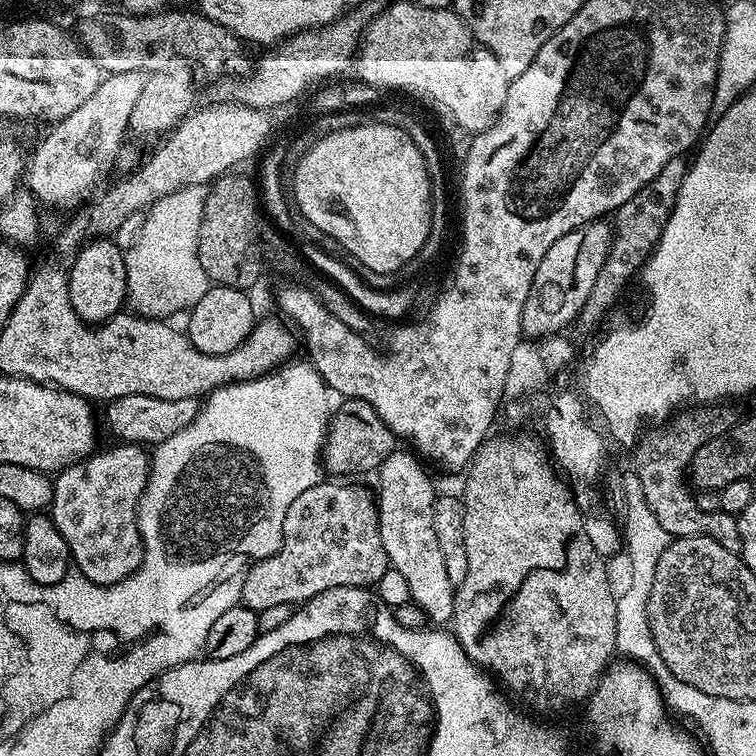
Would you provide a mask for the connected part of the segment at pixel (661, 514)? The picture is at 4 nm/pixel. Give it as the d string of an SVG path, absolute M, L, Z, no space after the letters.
M700 406L671 417L663 426L645 431L634 448L636 451L634 471L642 482L642 490L646 494L646 506L654 510L654 518L658 518L658 523L668 531L669 537L709 536L711 540L718 542L718 546L726 546L726 550L739 553L739 519L722 511L698 510L696 497L691 491L688 493L689 485L686 483L688 465L691 464L696 451L712 437L724 435L734 423L734 417L730 413L719 412L716 408L719 407Z

